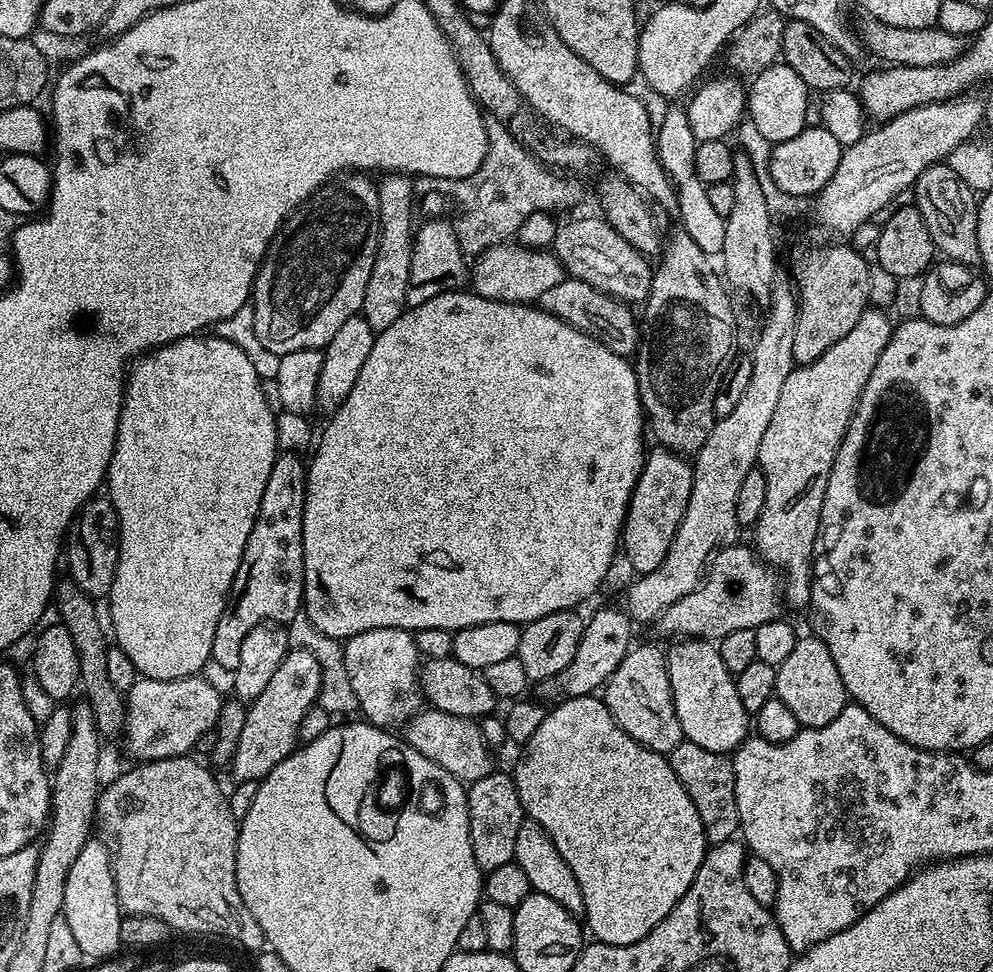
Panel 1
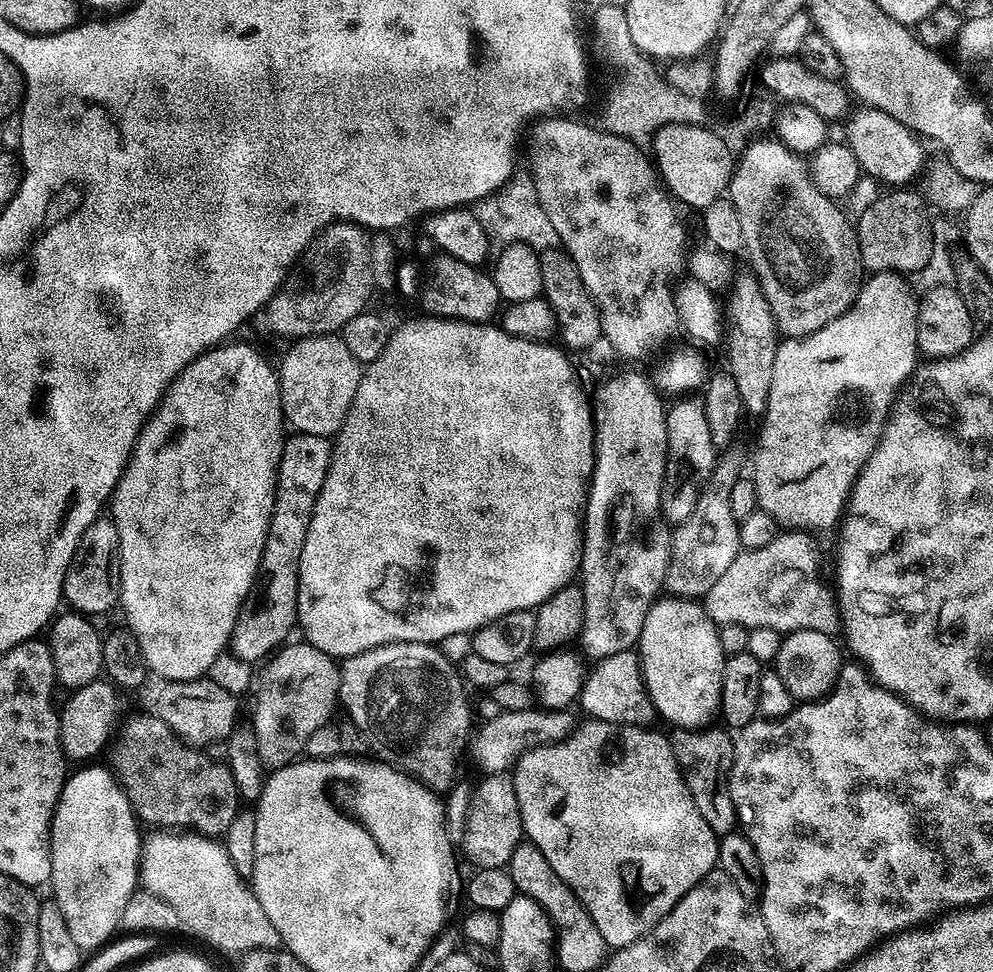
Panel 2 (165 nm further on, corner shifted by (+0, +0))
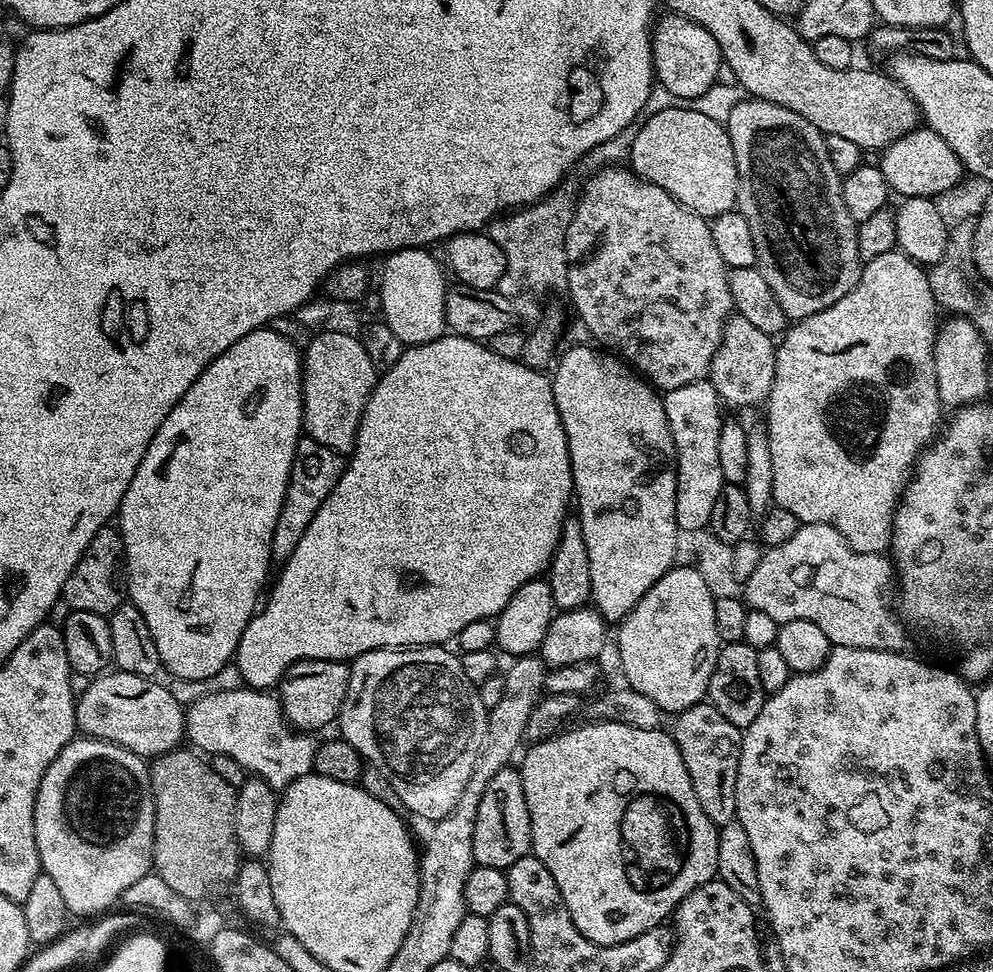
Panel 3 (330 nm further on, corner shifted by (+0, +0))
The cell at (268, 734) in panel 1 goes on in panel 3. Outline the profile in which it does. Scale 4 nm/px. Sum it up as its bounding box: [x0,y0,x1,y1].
[278,660,348,734]

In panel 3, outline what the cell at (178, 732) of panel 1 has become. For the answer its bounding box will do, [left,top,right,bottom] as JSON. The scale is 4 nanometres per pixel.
[184,686,317,790]

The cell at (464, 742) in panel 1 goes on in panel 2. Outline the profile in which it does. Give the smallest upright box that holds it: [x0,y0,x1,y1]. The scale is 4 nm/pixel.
[470,706,578,773]

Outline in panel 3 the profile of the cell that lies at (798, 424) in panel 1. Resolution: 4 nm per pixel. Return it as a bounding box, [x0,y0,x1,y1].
[766,250,942,554]

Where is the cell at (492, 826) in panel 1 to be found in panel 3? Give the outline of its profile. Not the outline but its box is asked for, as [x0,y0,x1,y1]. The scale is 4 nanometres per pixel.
[474,767,532,870]

